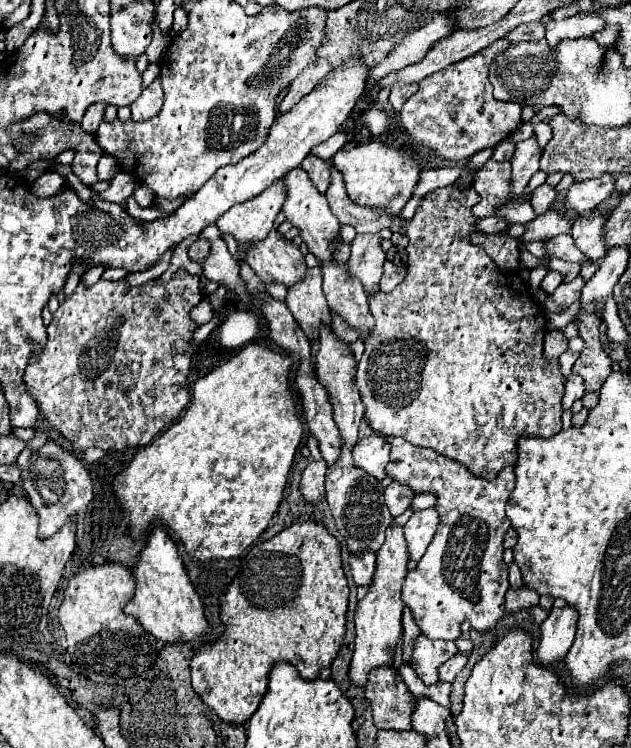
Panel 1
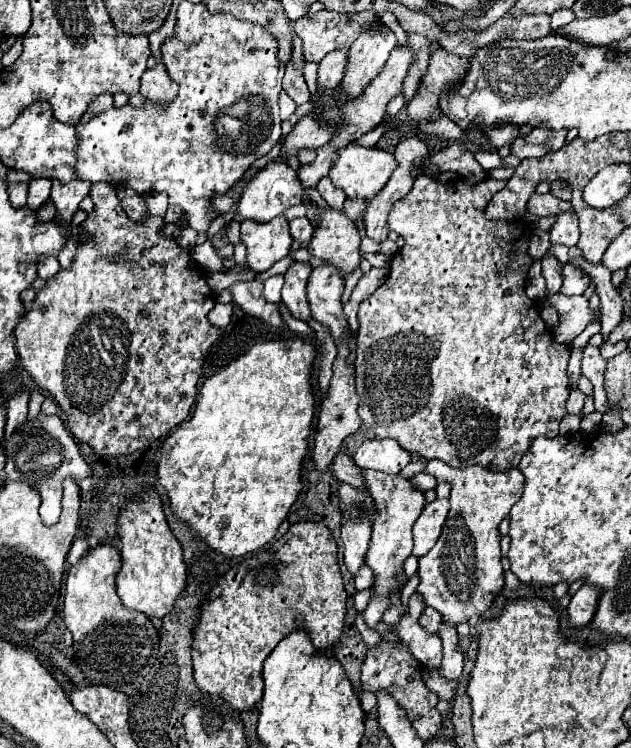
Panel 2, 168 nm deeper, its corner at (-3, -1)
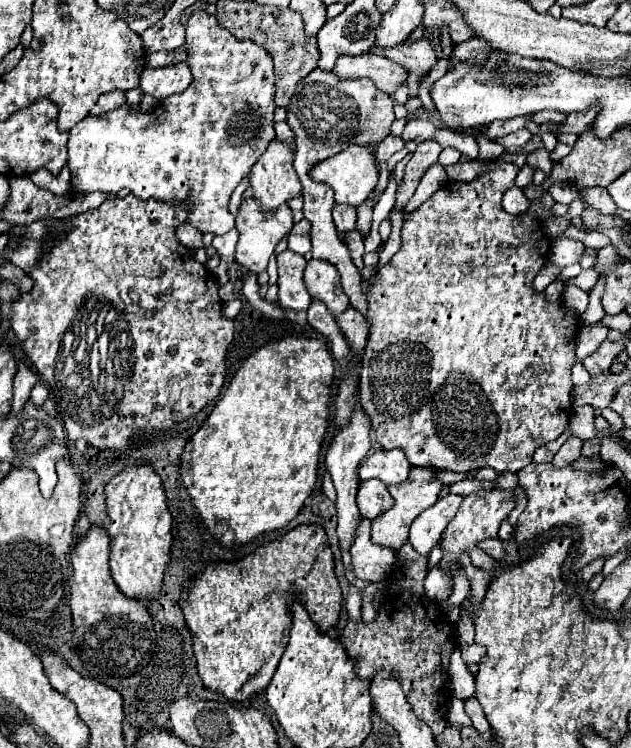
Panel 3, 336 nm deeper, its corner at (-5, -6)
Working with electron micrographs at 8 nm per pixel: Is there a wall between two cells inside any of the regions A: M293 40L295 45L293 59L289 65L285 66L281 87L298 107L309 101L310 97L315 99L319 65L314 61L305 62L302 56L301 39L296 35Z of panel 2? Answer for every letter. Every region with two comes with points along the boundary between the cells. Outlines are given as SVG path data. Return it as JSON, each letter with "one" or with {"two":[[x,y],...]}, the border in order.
{"A":{"two":[[306,62],[302,68],[302,74],[311,96]]}}

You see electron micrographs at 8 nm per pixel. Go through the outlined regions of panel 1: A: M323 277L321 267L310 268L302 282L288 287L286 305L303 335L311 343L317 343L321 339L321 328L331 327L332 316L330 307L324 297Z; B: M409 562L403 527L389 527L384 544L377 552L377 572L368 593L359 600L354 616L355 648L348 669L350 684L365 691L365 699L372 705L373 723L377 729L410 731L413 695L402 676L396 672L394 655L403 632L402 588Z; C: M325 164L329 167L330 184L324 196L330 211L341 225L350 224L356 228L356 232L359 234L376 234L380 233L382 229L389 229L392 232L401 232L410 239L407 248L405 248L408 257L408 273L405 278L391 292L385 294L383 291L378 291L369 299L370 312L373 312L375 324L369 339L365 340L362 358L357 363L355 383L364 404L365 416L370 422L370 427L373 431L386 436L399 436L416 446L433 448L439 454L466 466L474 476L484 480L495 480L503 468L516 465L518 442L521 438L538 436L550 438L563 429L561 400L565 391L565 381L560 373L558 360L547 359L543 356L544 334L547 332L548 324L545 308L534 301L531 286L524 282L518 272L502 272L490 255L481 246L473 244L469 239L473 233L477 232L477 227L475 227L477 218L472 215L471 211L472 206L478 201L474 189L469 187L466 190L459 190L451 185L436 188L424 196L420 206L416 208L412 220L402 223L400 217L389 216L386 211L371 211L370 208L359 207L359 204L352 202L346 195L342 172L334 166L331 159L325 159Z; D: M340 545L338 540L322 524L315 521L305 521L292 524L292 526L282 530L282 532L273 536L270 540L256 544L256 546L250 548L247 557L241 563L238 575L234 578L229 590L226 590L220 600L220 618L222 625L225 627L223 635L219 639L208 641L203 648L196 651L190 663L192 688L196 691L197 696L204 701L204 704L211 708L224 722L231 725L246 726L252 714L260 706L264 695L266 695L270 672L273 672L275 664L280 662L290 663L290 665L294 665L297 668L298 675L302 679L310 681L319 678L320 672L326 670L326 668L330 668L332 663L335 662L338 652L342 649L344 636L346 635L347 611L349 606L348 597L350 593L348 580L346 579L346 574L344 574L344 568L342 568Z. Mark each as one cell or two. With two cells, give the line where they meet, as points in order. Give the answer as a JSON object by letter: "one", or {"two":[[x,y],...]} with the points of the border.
{"A":"one","B":{"two":[[394,666],[378,667],[368,677],[365,690]]},"C":"one","D":"one"}

